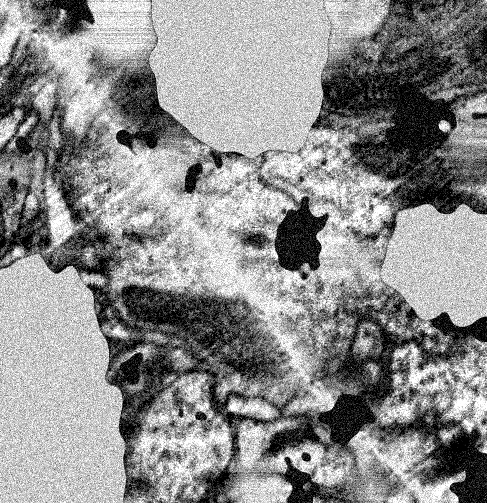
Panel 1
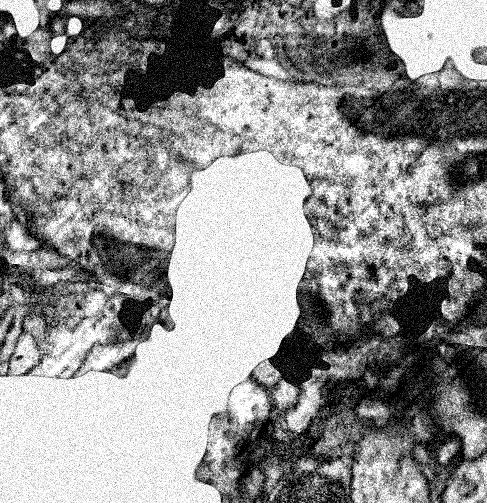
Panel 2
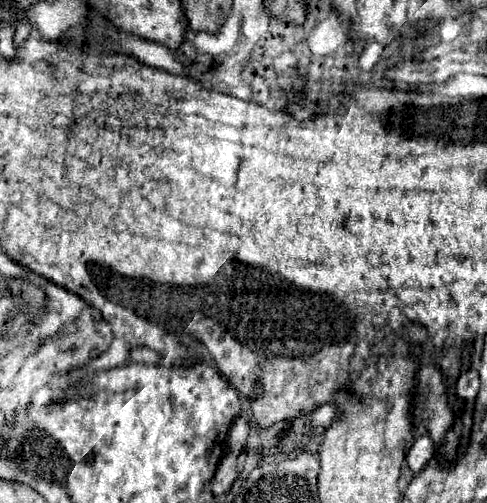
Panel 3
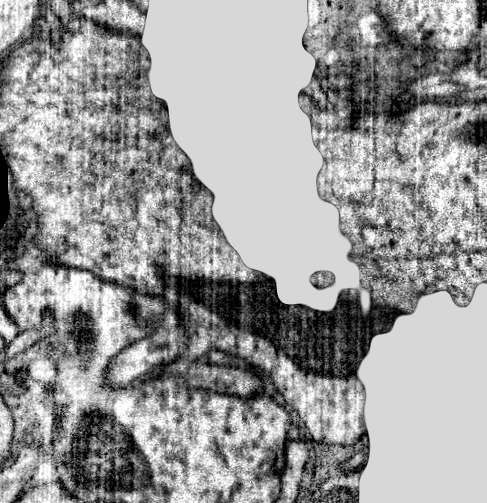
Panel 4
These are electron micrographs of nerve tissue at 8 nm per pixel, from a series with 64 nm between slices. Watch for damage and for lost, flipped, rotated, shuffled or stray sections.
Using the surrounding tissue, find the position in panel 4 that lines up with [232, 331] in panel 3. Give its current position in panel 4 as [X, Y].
[283, 349]

